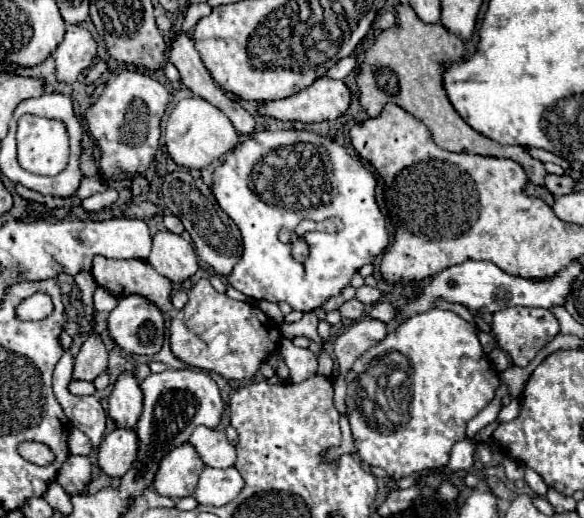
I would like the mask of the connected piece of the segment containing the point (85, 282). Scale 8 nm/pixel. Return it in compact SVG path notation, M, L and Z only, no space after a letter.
M79 272L77 276L75 276L75 284L77 284L77 288L81 290L81 296L83 296L83 304L85 304L85 312L87 312L87 316L91 318L91 314L93 314L93 290L95 290L95 280L93 280L93 276L91 276L91 272Z

